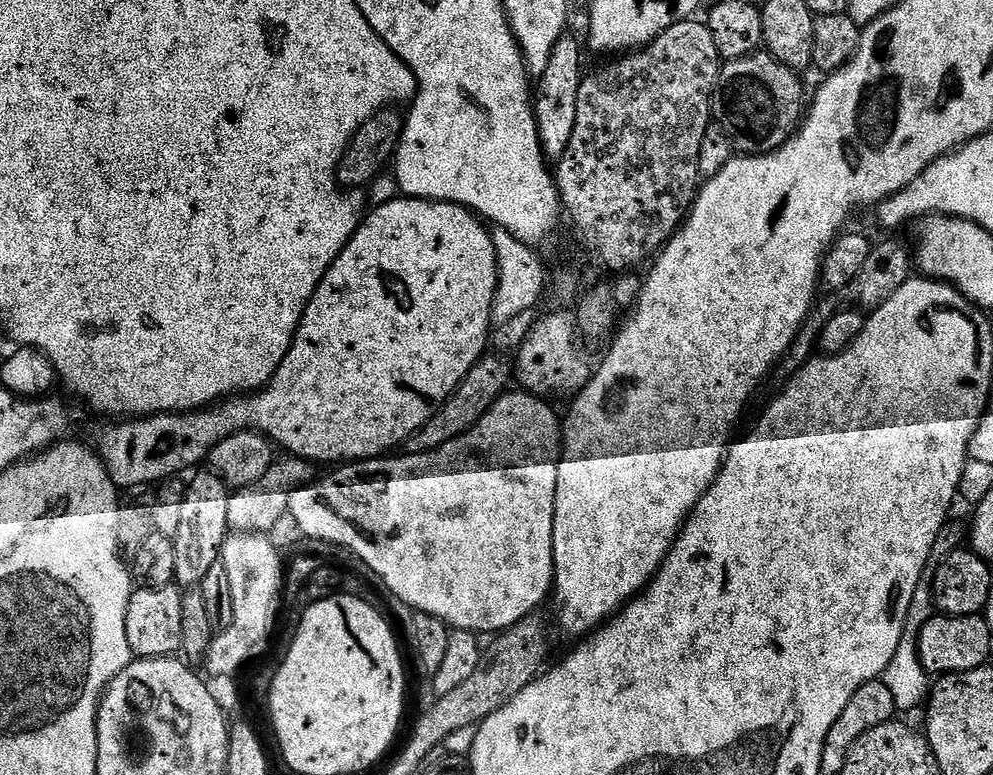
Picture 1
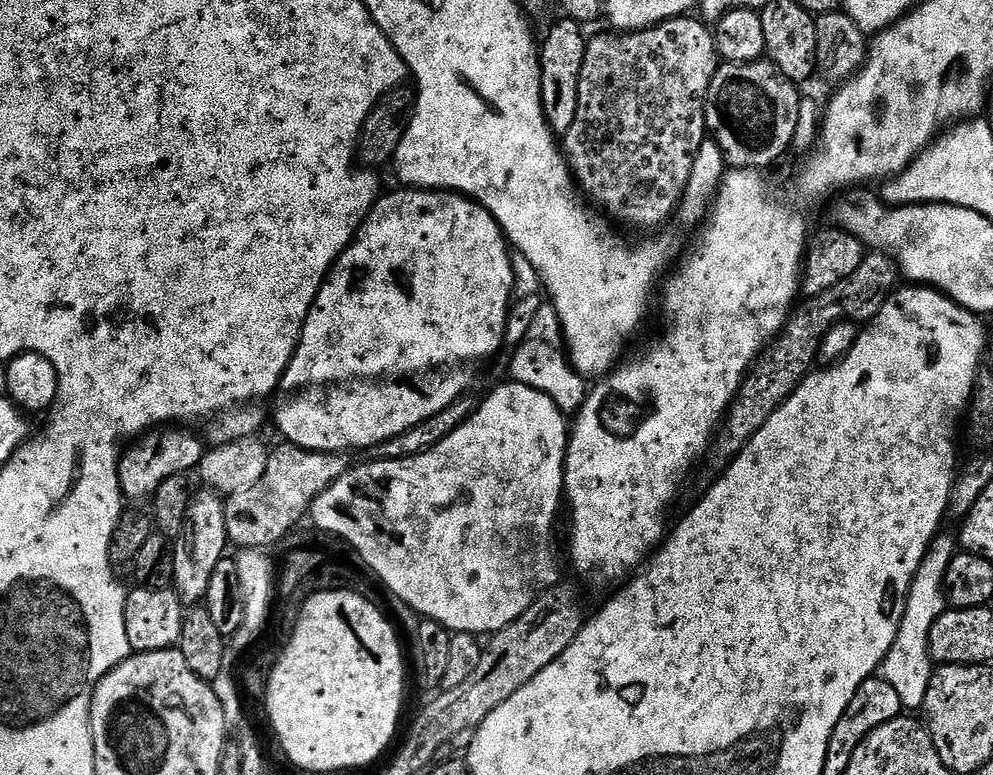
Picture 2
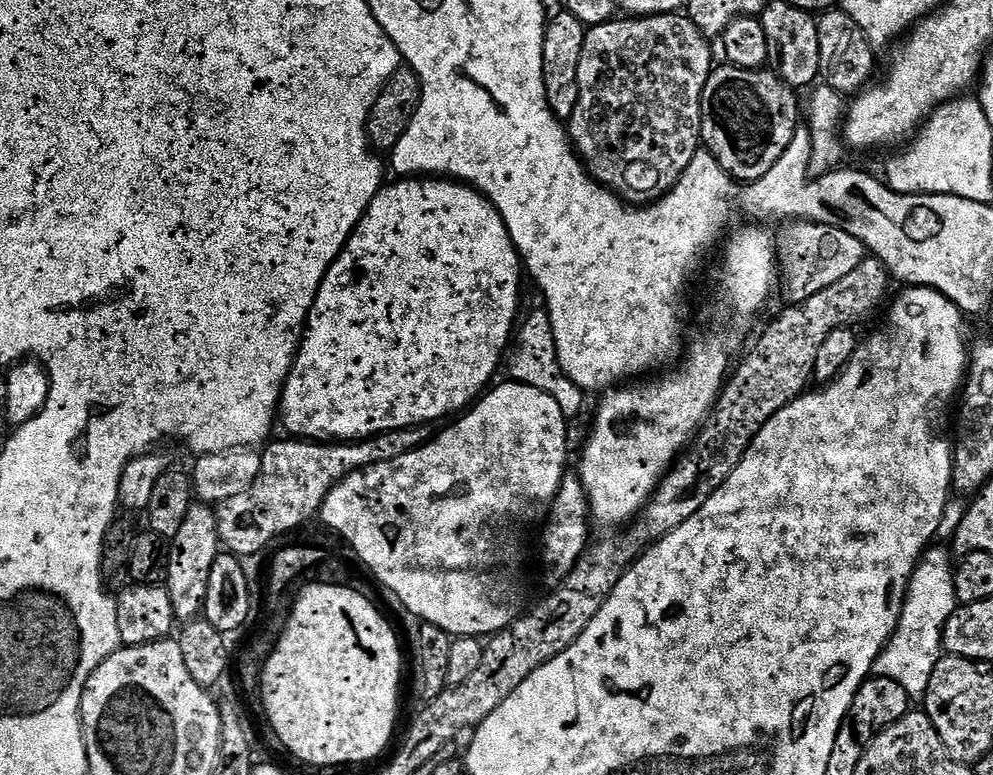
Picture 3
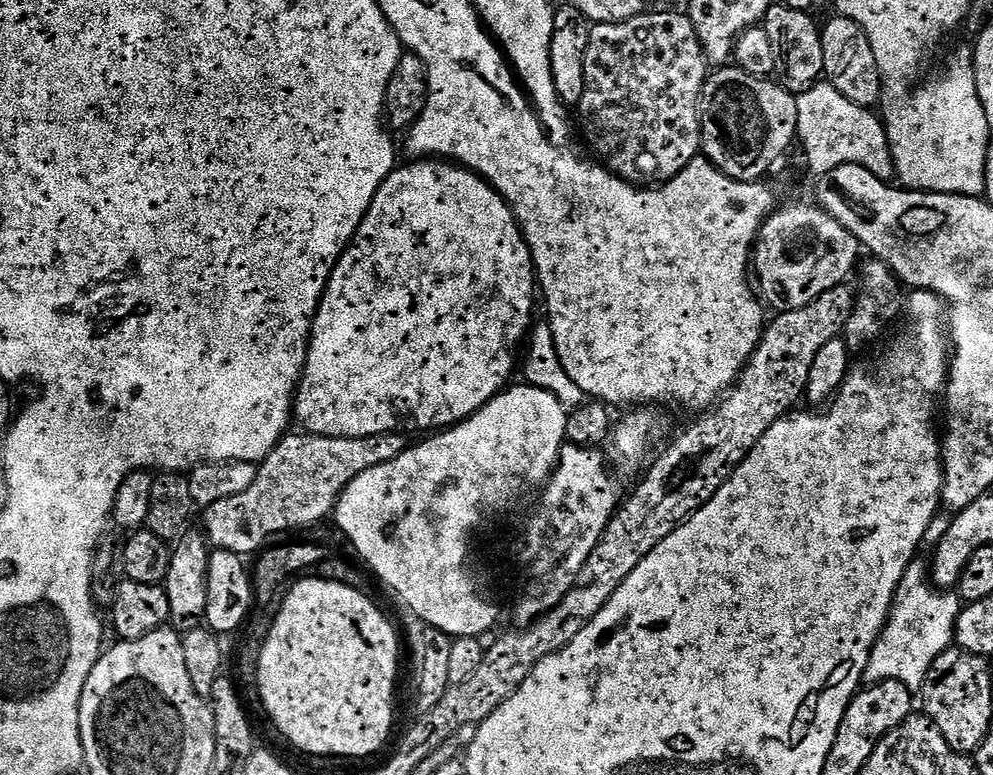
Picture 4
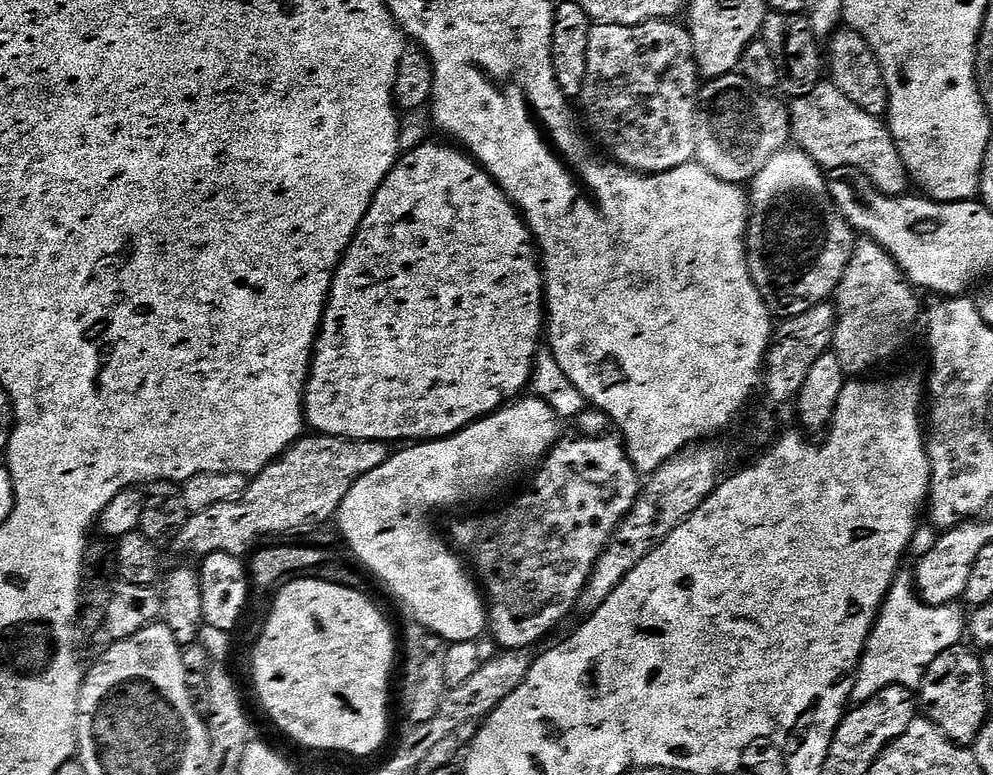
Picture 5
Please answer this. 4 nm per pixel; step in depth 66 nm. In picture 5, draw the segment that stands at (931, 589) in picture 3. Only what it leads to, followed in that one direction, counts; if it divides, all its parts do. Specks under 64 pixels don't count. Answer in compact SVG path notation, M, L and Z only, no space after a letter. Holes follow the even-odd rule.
M901 570L896 573L896 579L892 581L890 590L886 594L884 604L880 607L880 615L872 626L872 633L868 635L868 641L864 643L864 652L860 655L860 667L856 669L856 678L852 682L853 705L864 704L874 694L886 690L895 684L901 684L903 688L919 689L920 683L924 681L926 670L938 654L957 647L960 639L966 636L966 612L960 609L959 603L950 604L928 604L921 600L915 587L914 576L911 571Z

